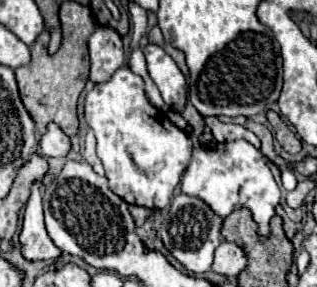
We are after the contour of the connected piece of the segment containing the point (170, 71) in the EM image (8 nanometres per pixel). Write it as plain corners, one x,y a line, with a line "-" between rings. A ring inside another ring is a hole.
147,45
143,49
147,57
147,67
149,75
159,87
163,101
173,109
173,111
183,111
187,103
187,83
175,61
157,45

